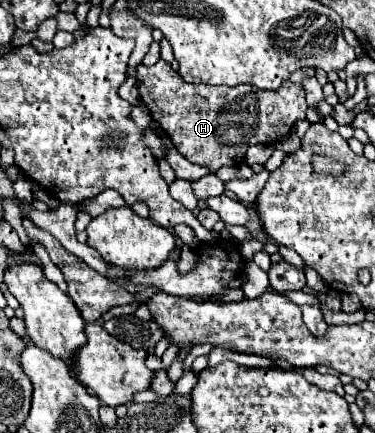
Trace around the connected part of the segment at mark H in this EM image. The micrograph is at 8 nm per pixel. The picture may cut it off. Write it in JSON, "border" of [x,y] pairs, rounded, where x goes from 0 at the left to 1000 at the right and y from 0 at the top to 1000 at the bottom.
{"border":[[[424,139],[413,152],[365,152],[365,199],[381,240],[397,249],[403,273],[445,300],[456,328],[504,374],[531,383],[557,383],[563,393],[584,393],[595,383],[637,383],[659,356],[659,342],[675,333],[728,333],[733,323],[765,314],[792,277],[813,277],[813,208],[803,194],[760,189],[739,208],[691,208],[669,194],[637,194],[621,203],[600,199],[547,199],[547,194],[499,194],[483,185],[477,166],[456,157],[451,143]]]}

